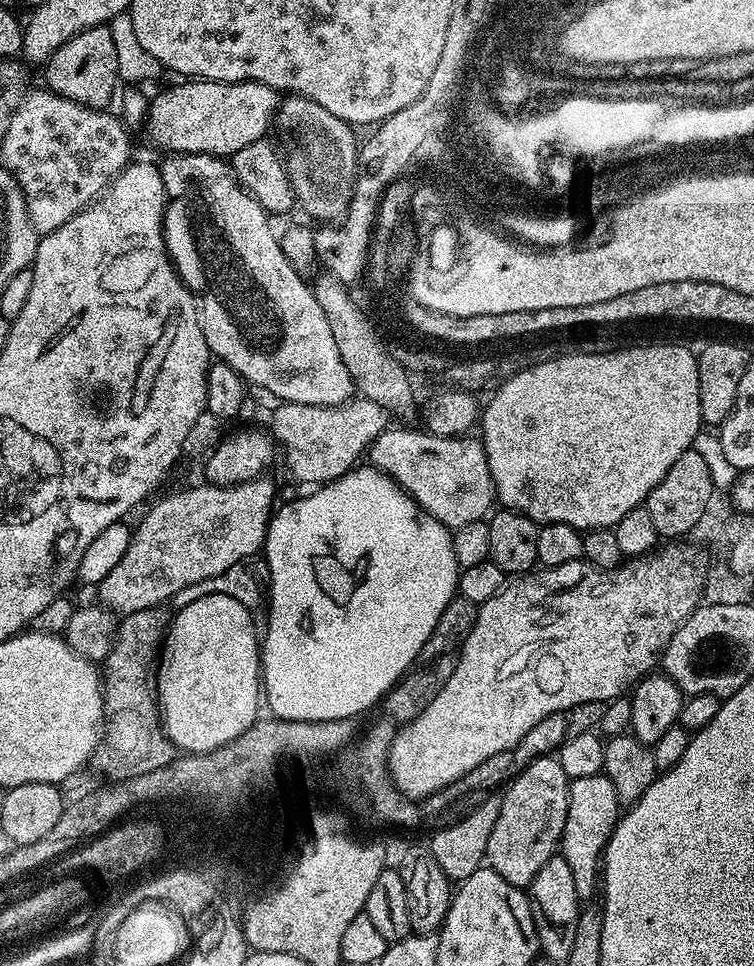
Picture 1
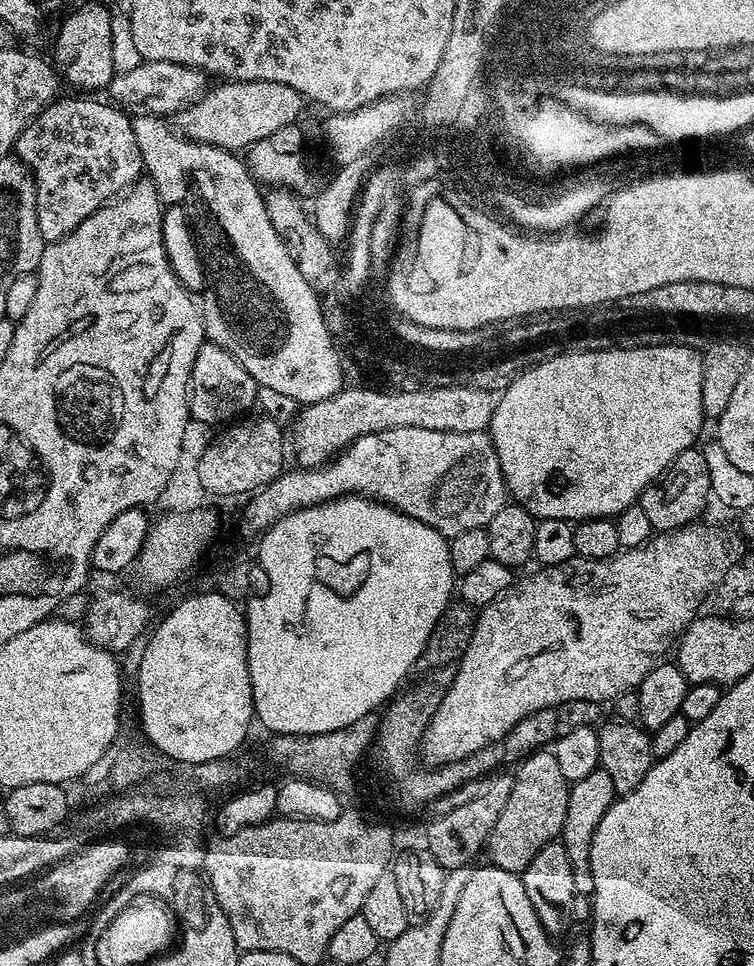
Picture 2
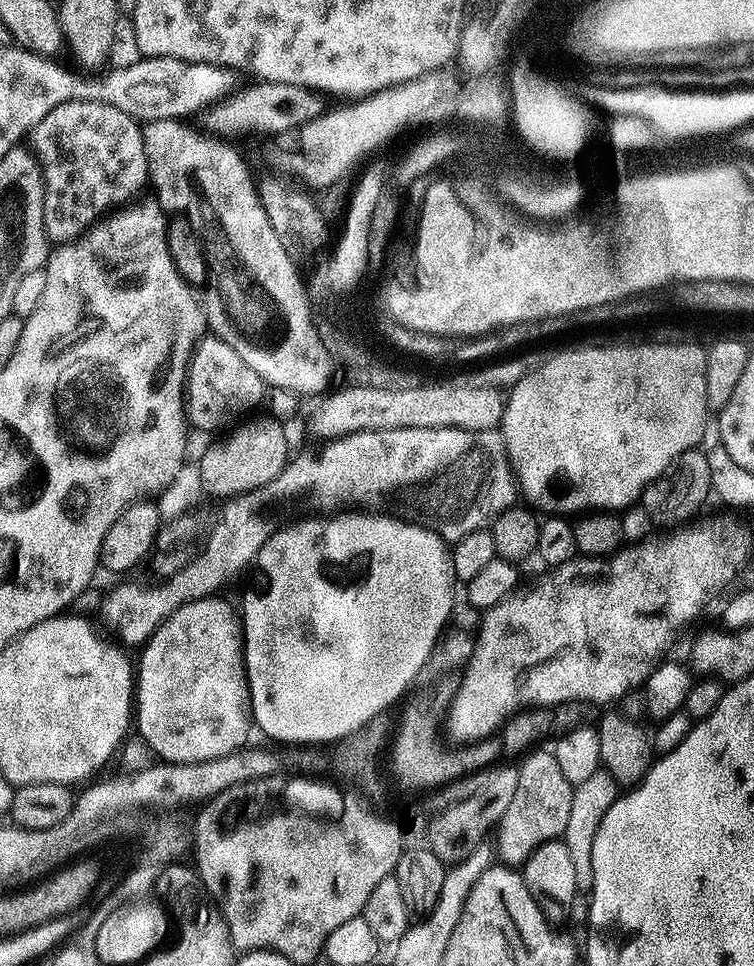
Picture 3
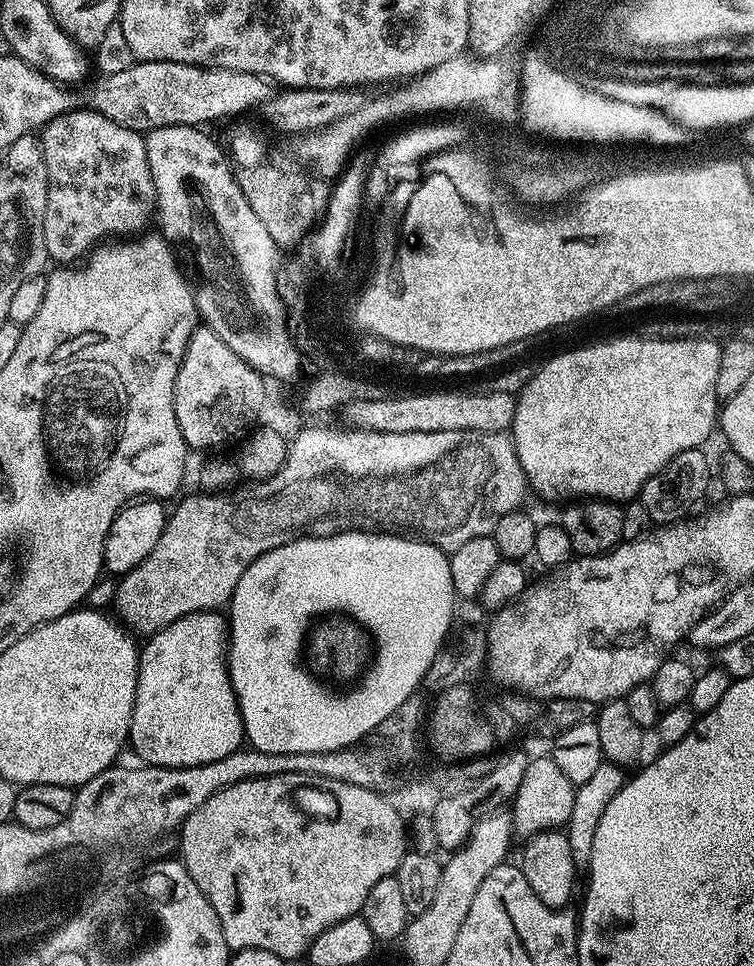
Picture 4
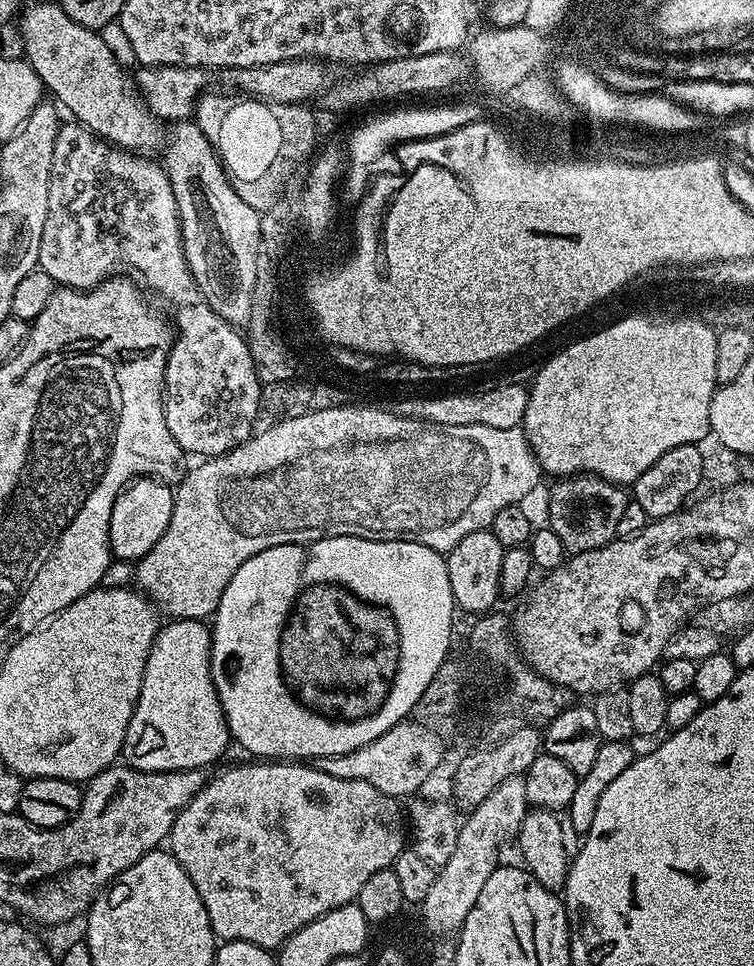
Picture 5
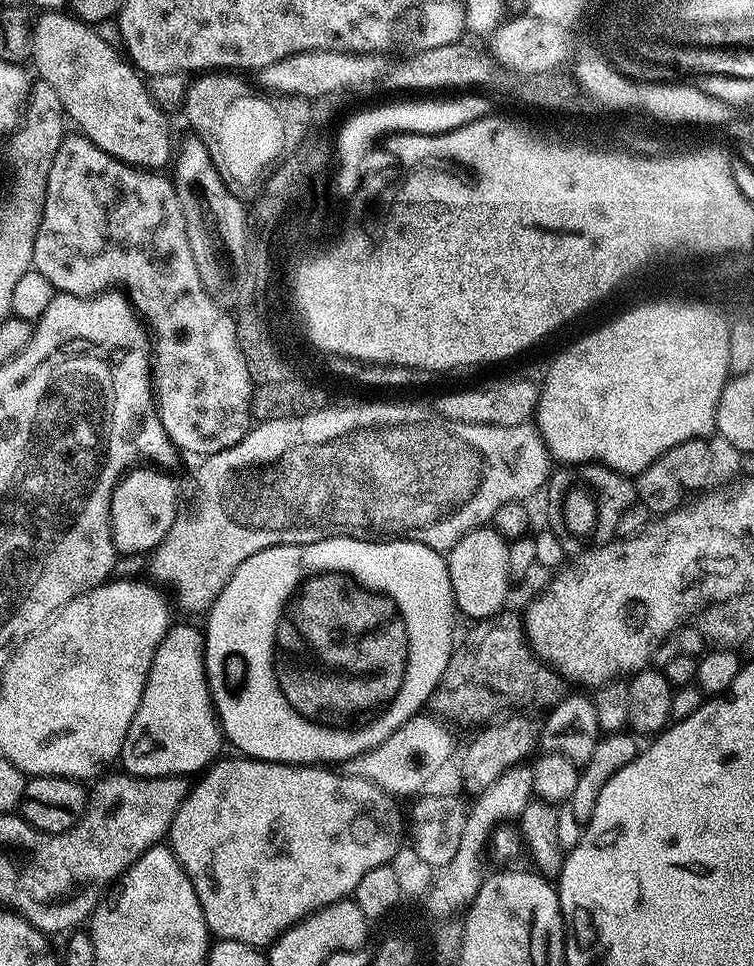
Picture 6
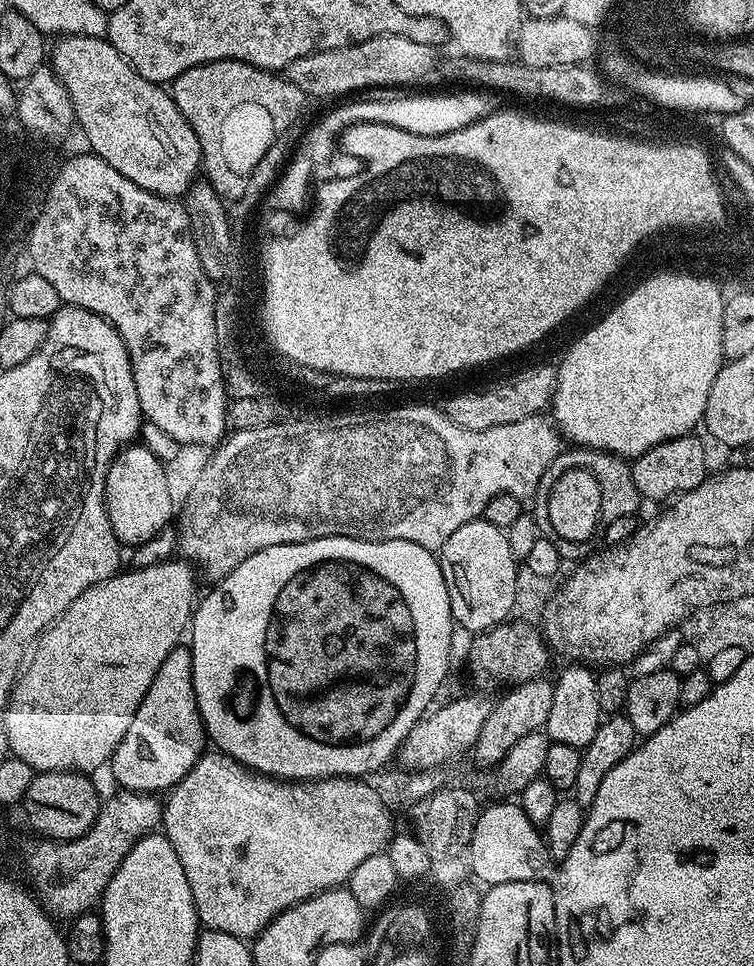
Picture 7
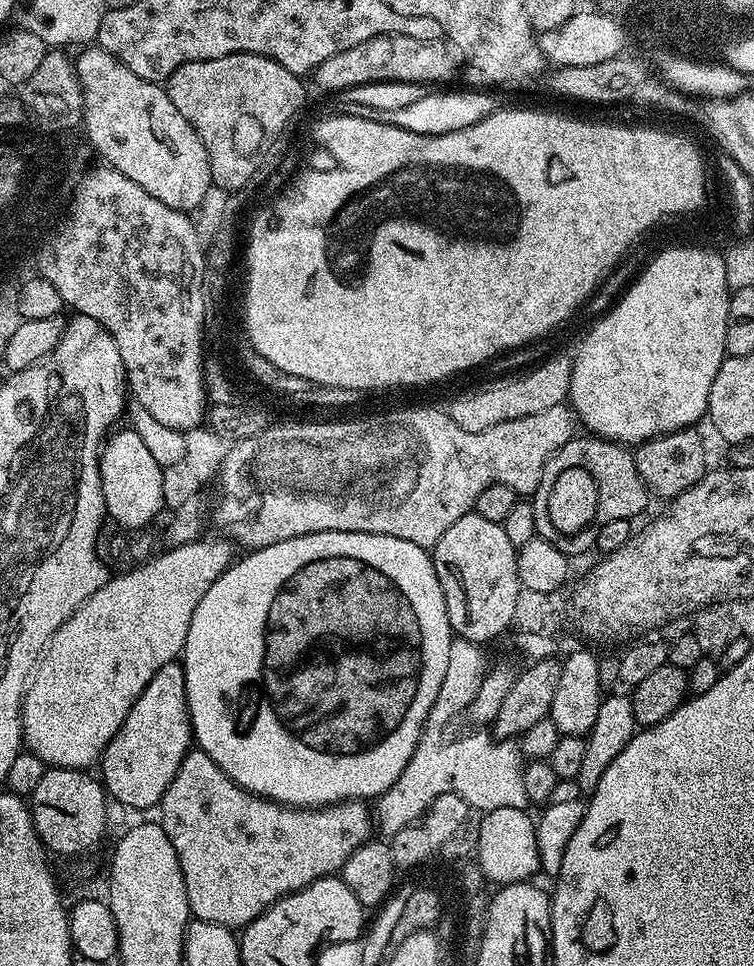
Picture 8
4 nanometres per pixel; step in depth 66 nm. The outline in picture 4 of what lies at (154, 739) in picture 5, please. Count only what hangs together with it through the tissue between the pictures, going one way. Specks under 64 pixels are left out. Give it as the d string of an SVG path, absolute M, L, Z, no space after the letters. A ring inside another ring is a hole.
M219 611L195 612L186 614L170 626L151 633L147 637L148 645L141 647L138 652L138 671L136 673L136 701L132 707L132 724L128 728L128 740L130 748L140 752L145 765L153 768L189 768L206 762L218 762L218 758L226 758L226 754L234 754L245 743L244 724L240 721L240 707L236 703L235 693L232 691L231 681L228 679L226 669L226 620L220 617Z

